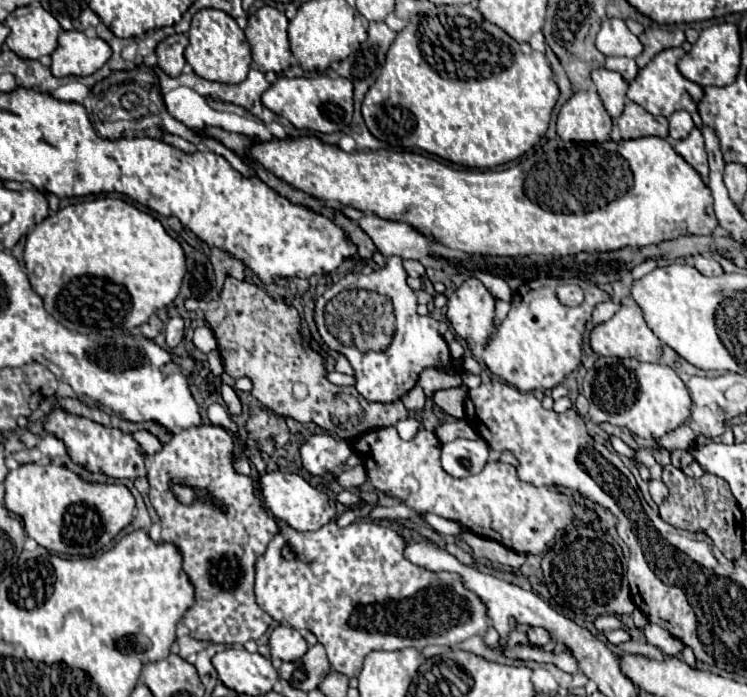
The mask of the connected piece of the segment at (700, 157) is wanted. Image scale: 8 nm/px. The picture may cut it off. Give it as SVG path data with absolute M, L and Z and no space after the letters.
M693 129L689 137L677 141L675 151L707 181L709 167L707 167L707 155L705 155L705 145L703 145L703 135L699 129Z

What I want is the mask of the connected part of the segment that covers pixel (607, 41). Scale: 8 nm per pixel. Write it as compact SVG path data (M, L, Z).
M621 19L603 21L595 43L603 55L637 57L643 51L641 41L627 29L625 21L621 21Z

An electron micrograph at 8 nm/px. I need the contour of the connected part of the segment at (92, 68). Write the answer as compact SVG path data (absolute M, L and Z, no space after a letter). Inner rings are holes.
M61 31L59 45L53 51L51 73L55 77L87 77L101 69L111 57L111 47L95 37L87 37L83 31Z

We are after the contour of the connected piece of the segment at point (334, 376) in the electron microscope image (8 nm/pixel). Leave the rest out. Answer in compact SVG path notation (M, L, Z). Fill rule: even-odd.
M332 371L328 372L326 377L331 383L339 386L355 386L356 384L356 378L354 375L351 376Z

